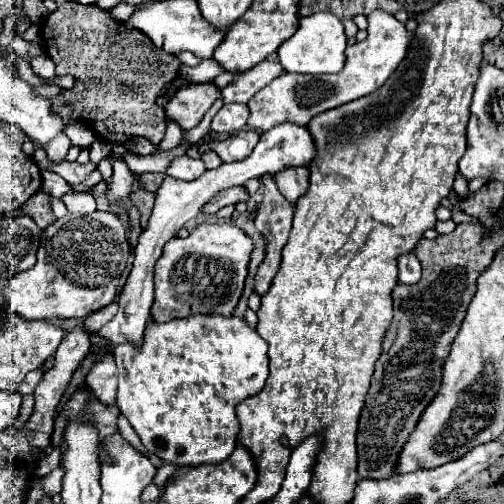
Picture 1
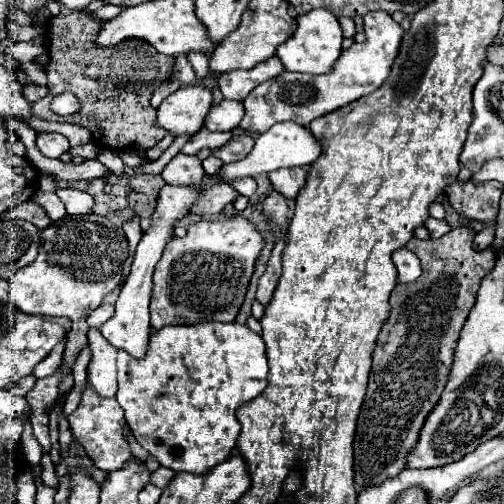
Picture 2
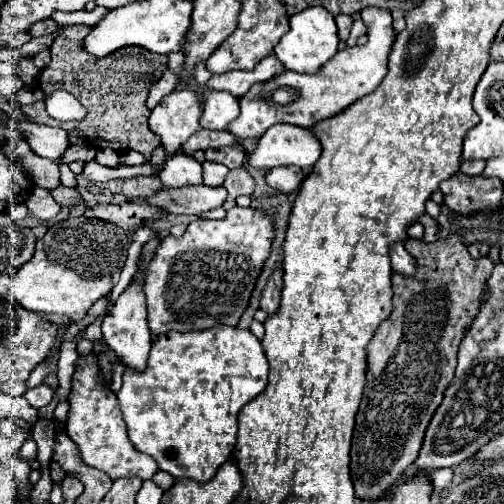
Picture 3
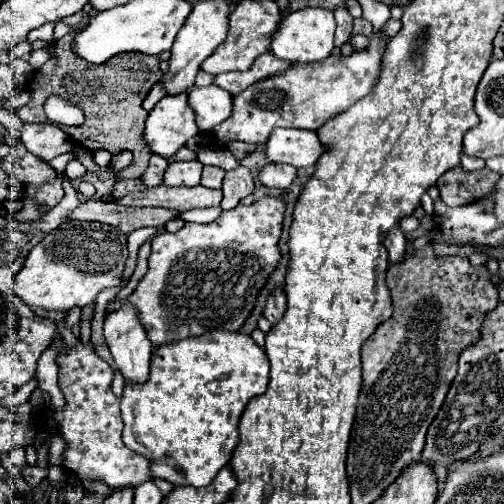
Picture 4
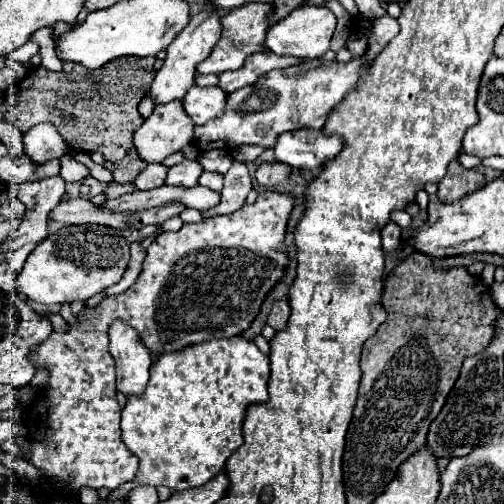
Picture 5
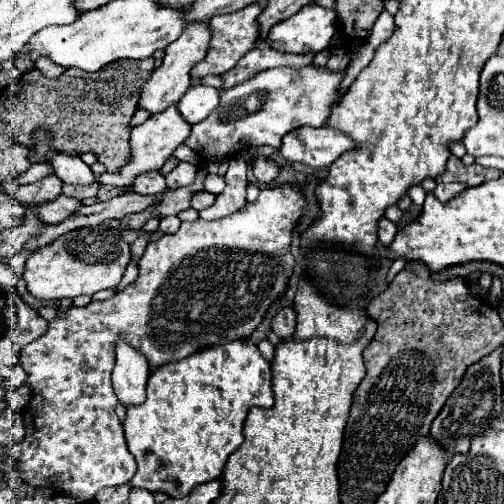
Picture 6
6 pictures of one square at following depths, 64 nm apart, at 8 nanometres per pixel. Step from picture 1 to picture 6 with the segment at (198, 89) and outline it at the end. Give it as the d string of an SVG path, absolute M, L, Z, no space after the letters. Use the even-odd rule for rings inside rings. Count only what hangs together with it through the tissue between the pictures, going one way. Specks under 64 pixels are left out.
M176 104L168 106L164 112L158 112L154 116L150 116L144 124L132 128L132 138L130 138L130 146L132 146L132 160L120 170L118 173L105 172L96 176L96 180L100 184L112 184L112 186L132 186L132 180L148 170L160 170L162 164L172 156L172 152L184 144L184 140L190 136L192 126L184 120L184 116L180 116Z

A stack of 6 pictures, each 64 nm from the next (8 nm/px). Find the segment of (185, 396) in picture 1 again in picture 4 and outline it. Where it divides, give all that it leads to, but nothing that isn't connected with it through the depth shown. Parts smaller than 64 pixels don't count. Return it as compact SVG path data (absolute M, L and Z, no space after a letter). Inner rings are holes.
M216 330L216 332L208 332L204 336L190 336L186 340L178 340L178 342L170 342L170 344L162 344L154 350L152 354L152 360L150 360L150 376L144 384L132 384L128 382L126 388L124 388L124 394L120 398L120 408L122 408L122 420L124 420L124 434L122 434L122 440L124 444L146 456L148 460L152 460L152 476L154 478L164 478L168 482L172 482L174 486L208 486L214 476L218 474L220 468L224 468L230 458L232 458L232 450L236 448L238 444L238 420L240 420L240 414L244 412L246 404L250 398L254 396L260 396L266 392L266 386L268 386L268 370L270 370L270 364L268 364L268 358L266 358L266 352L254 342L254 338L250 334L244 334L244 332L226 332L226 330Z

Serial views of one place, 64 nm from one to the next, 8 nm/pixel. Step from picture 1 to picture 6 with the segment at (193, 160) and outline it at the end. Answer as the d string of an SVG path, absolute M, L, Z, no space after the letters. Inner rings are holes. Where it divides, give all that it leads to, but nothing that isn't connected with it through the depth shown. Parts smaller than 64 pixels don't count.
M180 162L168 176L166 176L166 184L168 188L182 188L182 186L190 186L198 176L198 166L190 164L190 162Z

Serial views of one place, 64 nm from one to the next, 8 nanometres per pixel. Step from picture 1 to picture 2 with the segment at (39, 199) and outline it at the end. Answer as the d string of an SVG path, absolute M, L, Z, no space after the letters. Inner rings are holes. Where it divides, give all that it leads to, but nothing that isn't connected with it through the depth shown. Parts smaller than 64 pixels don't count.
M32 199L23 202L22 204L15 206L12 210L6 212L5 219L30 220L30 222L34 222L40 230L44 230L44 228L52 222L52 220L48 218L46 210L44 210L40 204L36 204Z

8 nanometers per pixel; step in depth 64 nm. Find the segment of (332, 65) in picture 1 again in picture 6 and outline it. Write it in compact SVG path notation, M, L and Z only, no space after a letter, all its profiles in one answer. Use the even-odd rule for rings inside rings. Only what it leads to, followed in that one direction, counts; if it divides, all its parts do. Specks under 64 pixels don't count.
M308 4L288 20L274 24L266 44L288 54L318 54L328 48L334 32L336 12L318 4Z

